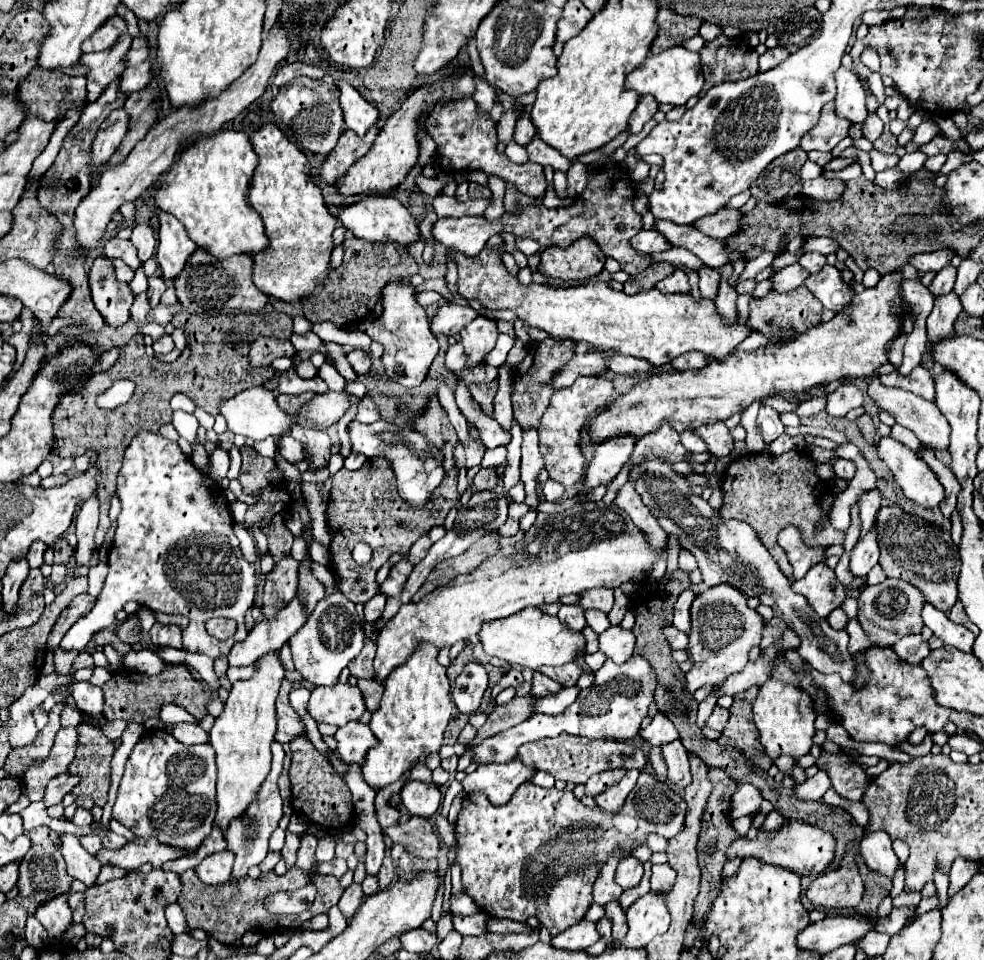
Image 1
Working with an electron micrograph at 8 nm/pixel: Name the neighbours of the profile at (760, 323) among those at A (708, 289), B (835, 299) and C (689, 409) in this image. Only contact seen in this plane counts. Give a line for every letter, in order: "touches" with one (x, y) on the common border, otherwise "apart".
A: apart
B: touches (814, 296)
C: touches (808, 329)

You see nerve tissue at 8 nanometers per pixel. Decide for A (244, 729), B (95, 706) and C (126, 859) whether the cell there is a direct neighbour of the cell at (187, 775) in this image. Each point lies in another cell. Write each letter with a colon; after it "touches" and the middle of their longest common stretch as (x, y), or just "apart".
A: touches (215, 781)
B: apart
C: touches (167, 843)

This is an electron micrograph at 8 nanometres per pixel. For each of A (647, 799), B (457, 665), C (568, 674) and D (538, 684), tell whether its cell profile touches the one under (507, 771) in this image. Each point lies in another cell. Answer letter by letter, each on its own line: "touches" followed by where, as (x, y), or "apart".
A: touches (490, 800)
B: apart
C: apart
D: apart

